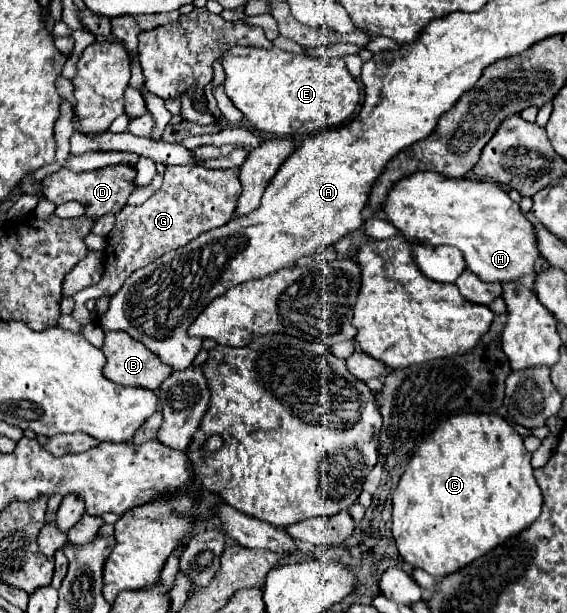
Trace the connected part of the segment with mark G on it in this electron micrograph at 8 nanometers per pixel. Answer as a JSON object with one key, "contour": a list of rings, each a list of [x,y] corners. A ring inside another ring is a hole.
{"contour":[[[168,166],[164,172],[162,188],[140,206],[124,206],[116,214],[116,224],[106,238],[106,270],[98,284],[88,286],[74,294],[72,318],[78,324],[90,324],[92,316],[86,308],[86,300],[100,298],[102,294],[116,294],[126,276],[144,268],[162,254],[176,250],[202,232],[224,226],[236,212],[242,184],[236,170],[208,170],[202,166]]]}

